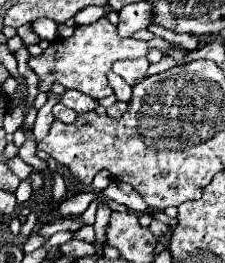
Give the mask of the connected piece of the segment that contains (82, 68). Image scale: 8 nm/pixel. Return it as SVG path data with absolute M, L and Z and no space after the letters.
M102 17L92 25L78 25L74 29L72 37L54 41L42 55L30 57L28 65L40 77L40 91L44 91L44 93L50 91L54 81L60 81L68 89L78 89L94 99L102 99L102 97L108 97L114 93L114 89L110 87L108 77L106 77L106 73L112 69L114 61L144 57L144 55L148 55L150 49L158 49L176 61L184 61L190 53L188 49L182 49L180 45L174 45L162 37L154 37L152 41L138 41L134 37L120 39L116 33L116 27L106 17Z

